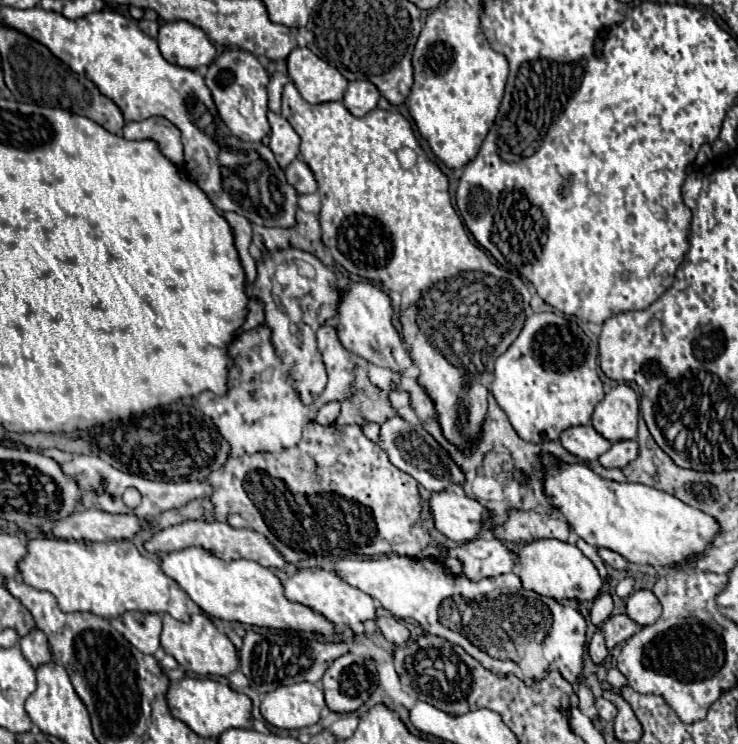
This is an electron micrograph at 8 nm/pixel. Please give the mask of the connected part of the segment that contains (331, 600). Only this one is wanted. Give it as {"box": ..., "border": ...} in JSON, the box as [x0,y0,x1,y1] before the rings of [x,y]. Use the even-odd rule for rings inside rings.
{"box":[284,567,376,625],"border":[[[322,567],[298,569],[284,583],[284,591],[286,591],[286,597],[290,601],[298,601],[302,605],[312,607],[314,611],[322,613],[334,625],[358,625],[358,623],[364,623],[368,619],[376,619],[374,599],[368,593],[344,583],[344,579],[340,579],[340,575],[336,575],[336,571],[328,571]]]}

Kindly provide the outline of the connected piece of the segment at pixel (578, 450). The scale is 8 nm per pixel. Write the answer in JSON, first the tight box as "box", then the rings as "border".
{"box":[560,425,612,463],"border":[[[592,425],[570,427],[560,435],[560,441],[564,449],[588,463],[595,462],[602,453],[606,453],[612,447],[612,443],[604,439]]]}

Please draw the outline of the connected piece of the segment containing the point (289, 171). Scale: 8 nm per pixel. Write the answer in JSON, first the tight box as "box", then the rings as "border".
{"box":[286,159,316,195],"border":[[[298,159],[292,161],[286,167],[286,179],[300,195],[316,193],[316,179],[314,179],[310,167],[304,161],[298,161]]]}

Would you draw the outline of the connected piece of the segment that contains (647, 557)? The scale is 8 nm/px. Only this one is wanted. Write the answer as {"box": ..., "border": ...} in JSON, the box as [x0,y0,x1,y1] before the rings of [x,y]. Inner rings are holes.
{"box":[542,455,720,569],"border":[[[550,455],[542,457],[542,465],[546,469],[546,493],[574,527],[574,533],[594,547],[620,553],[630,563],[672,569],[676,563],[688,563],[692,555],[704,555],[720,535],[720,523],[712,515],[692,509],[666,491],[642,483],[606,481],[584,463],[564,465]]]}

